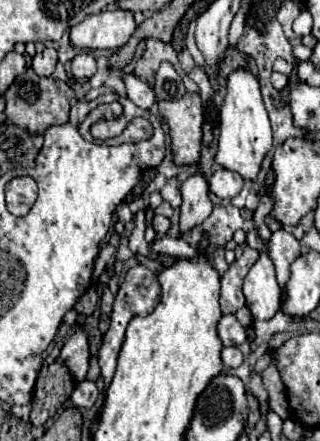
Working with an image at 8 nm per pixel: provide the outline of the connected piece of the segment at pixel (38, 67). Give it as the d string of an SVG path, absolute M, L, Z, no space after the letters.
M46 47L42 53L36 53L36 57L32 61L32 69L40 77L50 77L52 71L54 71L54 67L56 67L56 63L58 63L56 51L50 49L50 47Z

